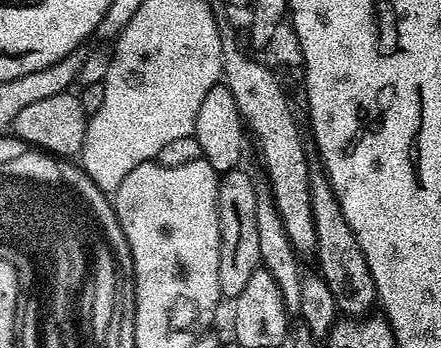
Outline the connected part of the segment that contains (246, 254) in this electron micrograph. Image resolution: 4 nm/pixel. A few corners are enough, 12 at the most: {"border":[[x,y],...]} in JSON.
{"border":[[220,176],[221,297],[232,302],[261,267],[257,181]]}

